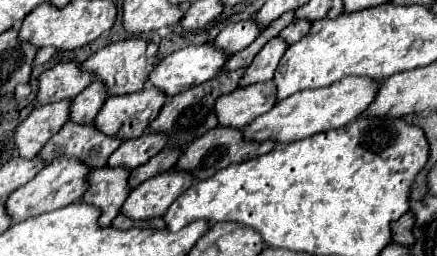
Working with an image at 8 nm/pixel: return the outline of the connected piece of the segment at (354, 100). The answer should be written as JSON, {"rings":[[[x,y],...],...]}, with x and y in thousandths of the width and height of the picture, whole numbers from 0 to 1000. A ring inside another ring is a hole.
{"rings":[[[789,305],[753,344],[689,352],[689,359],[680,359],[680,375],[661,375],[661,391],[643,391],[643,406],[634,406],[634,422],[625,414],[616,438],[584,461],[570,492],[551,500],[556,539],[584,547],[584,555],[625,547],[634,563],[652,563],[652,555],[693,547],[703,531],[716,531],[716,523],[730,523],[744,508],[789,492],[826,453],[826,438],[849,406],[863,344],[867,344],[867,328],[858,313]]]}

